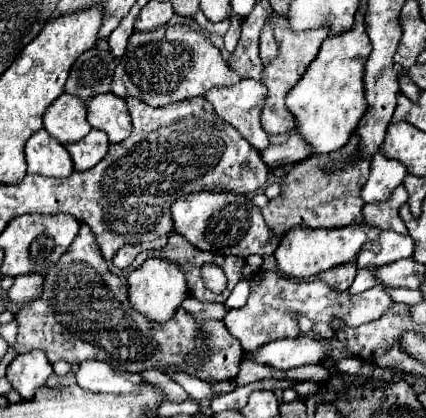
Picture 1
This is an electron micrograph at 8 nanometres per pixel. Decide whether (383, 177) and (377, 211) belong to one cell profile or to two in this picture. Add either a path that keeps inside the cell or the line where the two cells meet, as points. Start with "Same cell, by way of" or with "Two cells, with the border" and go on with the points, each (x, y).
Two cells, with the border (365, 203), (381, 202), (382, 200), (387, 200), (392, 195), (392, 192), (394, 192), (394, 190), (398, 186), (403, 185)

